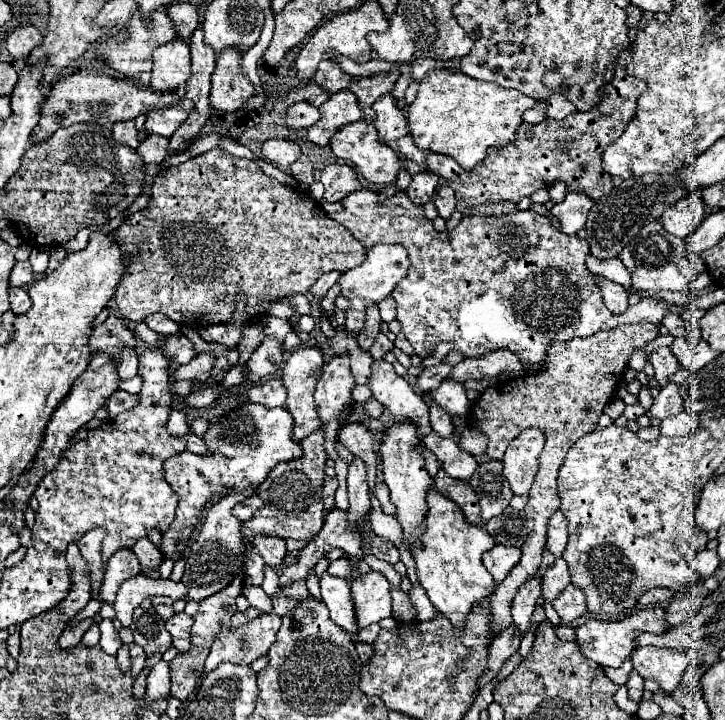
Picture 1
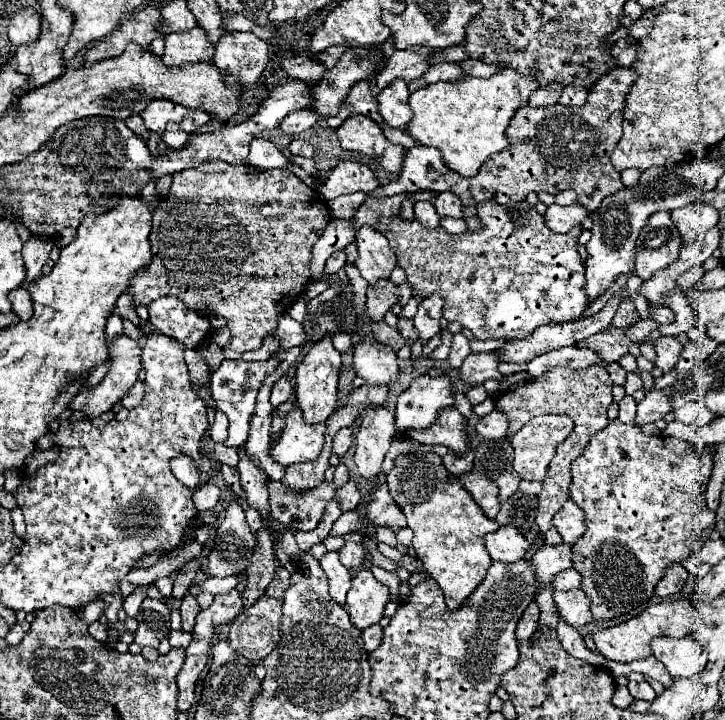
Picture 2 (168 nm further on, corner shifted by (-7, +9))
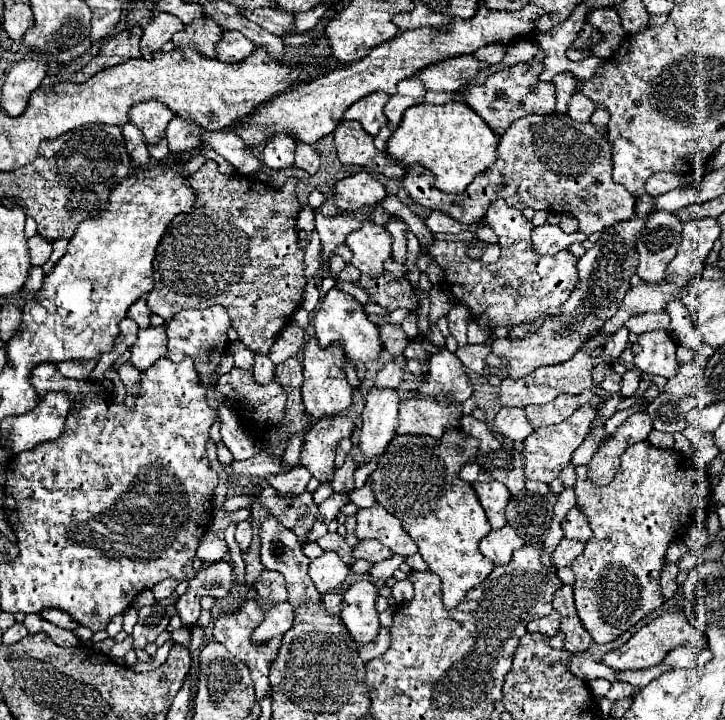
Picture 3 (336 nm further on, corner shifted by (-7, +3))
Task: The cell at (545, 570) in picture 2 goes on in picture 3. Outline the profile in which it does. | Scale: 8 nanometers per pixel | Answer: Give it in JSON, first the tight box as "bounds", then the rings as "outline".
{"bounds":[552,537,584,569],"outline":[[[564,537],[560,541],[560,545],[552,553],[552,565],[556,569],[562,569],[562,567],[570,565],[582,551],[584,551],[584,543],[582,541],[574,541],[574,539],[566,539]]]}

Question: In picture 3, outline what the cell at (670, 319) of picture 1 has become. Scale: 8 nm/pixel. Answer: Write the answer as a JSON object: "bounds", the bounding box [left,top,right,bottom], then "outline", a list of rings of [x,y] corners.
{"bounds":[624,313,670,333],"outline":[[[640,313],[640,315],[634,315],[630,317],[624,327],[630,331],[630,333],[646,333],[646,331],[656,331],[656,329],[668,329],[670,325],[670,317],[668,313]]]}

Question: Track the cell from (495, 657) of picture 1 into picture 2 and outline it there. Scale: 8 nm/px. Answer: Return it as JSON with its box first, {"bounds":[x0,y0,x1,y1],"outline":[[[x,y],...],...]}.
{"bounds":[516,601,540,641],"outline":[[[532,601],[516,625],[516,641],[526,641],[532,637],[532,633],[538,627],[538,615],[540,615],[540,609],[538,609],[536,601]]]}

